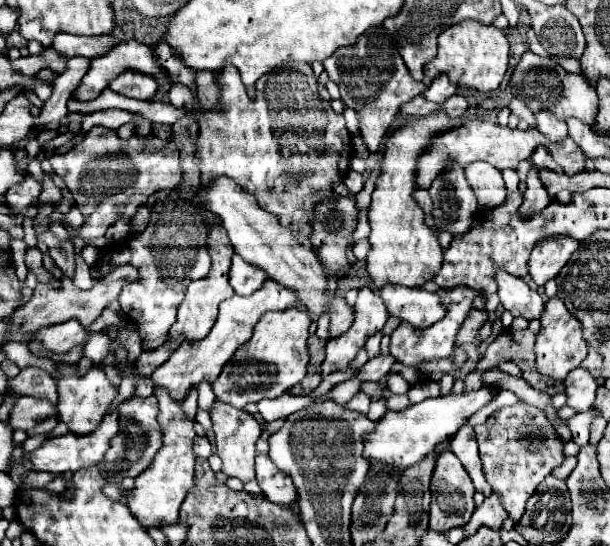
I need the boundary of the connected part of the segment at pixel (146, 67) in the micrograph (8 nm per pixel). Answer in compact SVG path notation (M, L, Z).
M129 40L119 42L117 48L111 48L105 56L97 56L91 60L91 68L81 84L75 88L73 98L79 102L95 100L101 90L105 90L107 84L125 70L137 70L159 80L169 80L165 70L157 64L155 56L149 52L149 46L137 40Z

